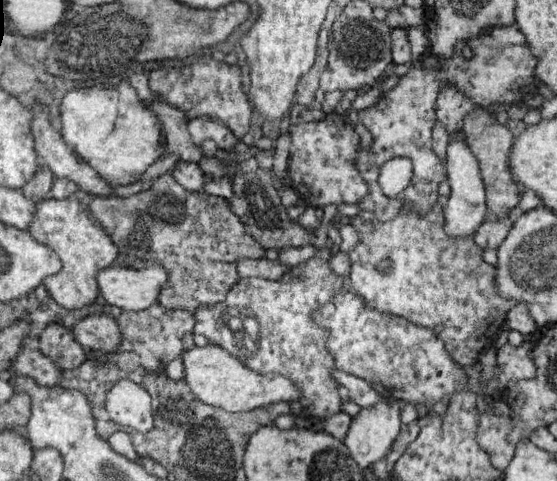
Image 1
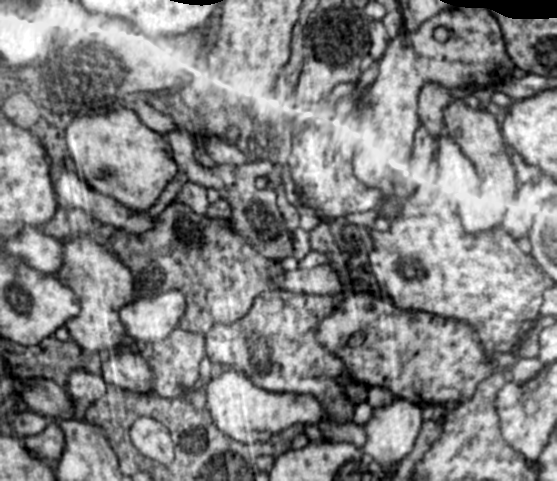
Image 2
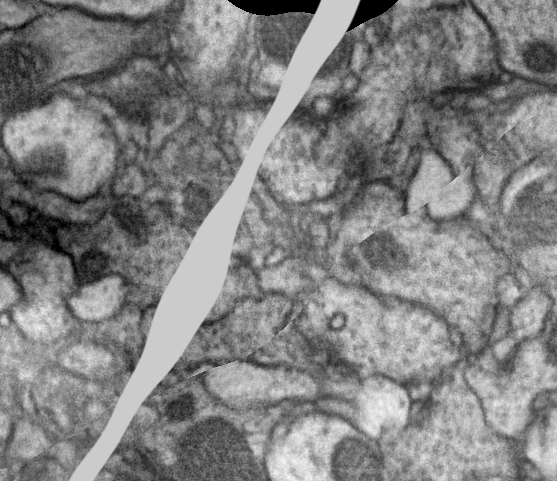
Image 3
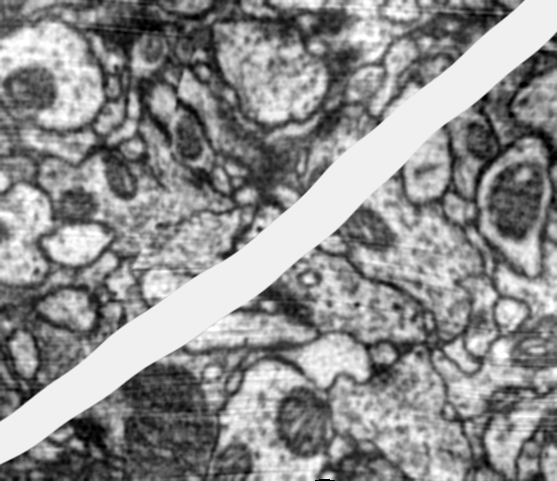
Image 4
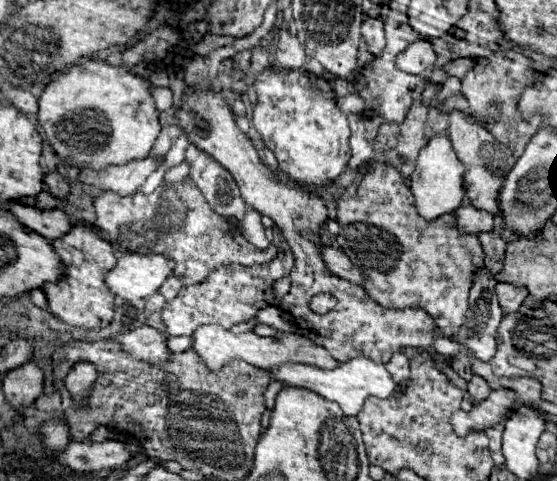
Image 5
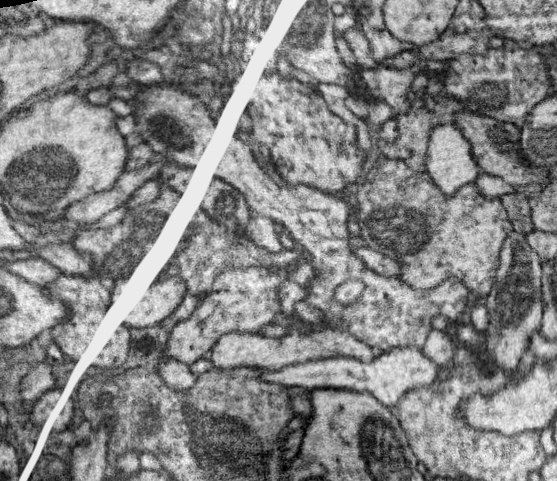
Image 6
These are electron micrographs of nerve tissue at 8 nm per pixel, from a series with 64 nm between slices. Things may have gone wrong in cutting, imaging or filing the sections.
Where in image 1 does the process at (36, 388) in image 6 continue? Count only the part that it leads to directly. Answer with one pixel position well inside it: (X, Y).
(0, 391)

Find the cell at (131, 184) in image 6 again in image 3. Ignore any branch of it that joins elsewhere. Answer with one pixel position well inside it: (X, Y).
(52, 205)

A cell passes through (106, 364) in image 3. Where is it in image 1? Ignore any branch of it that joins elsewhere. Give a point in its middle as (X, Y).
(99, 331)

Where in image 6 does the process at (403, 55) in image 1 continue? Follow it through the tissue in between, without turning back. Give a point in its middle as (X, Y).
(359, 45)

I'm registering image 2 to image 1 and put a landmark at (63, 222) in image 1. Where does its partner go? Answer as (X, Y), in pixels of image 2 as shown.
(79, 255)

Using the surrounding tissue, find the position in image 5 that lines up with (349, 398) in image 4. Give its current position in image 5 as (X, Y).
(376, 420)

